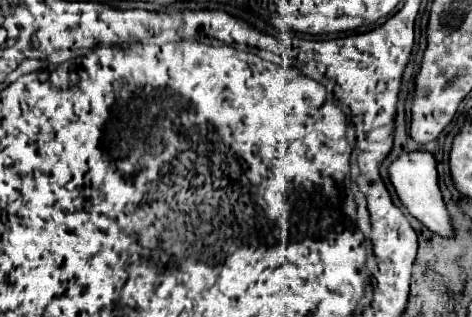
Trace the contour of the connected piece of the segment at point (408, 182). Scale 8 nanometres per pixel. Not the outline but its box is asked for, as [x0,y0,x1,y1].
[388,149,454,237]

